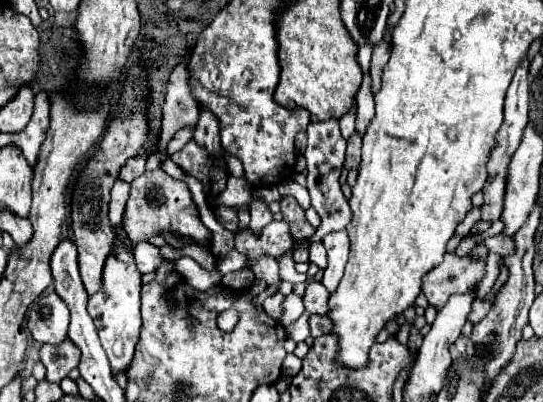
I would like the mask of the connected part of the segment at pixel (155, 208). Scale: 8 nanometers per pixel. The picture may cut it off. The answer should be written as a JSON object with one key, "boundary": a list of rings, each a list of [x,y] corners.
{"boundary":[[[162,167],[154,171],[146,171],[136,181],[132,181],[132,191],[130,191],[130,199],[122,217],[122,225],[132,243],[150,241],[152,237],[160,233],[190,235],[196,243],[204,247],[210,247],[212,243],[212,231],[202,225],[188,185],[184,181],[172,179]]]}

